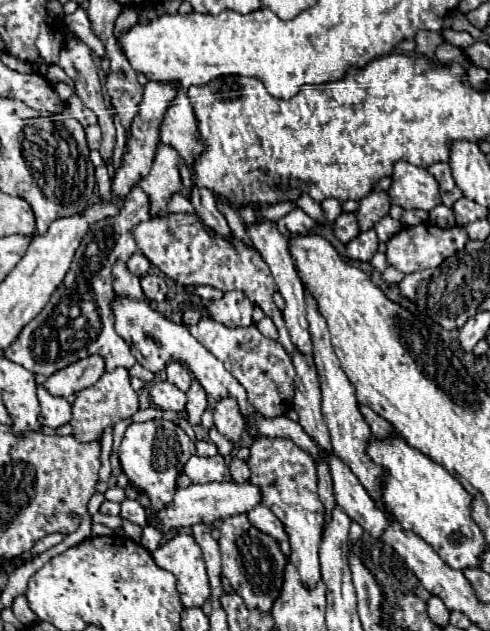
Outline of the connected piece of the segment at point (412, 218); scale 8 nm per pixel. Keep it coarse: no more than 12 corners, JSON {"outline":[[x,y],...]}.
{"outline":[[404,210],[402,224],[416,226],[428,222],[426,210]]}

